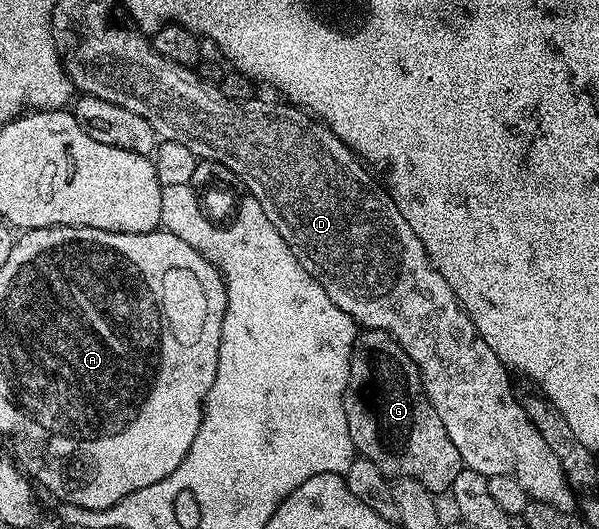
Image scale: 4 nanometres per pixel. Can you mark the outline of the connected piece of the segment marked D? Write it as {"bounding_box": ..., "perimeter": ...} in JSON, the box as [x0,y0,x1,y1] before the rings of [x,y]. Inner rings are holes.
{"bounding_box":[68,18,578,513],"perimeter":[[[89,18],[89,30],[85,30],[85,42],[81,44],[77,42],[77,46],[73,46],[73,50],[69,50],[68,66],[69,70],[72,70],[73,78],[77,79],[78,91],[82,95],[90,94],[99,100],[111,100],[111,104],[119,104],[121,108],[128,108],[131,112],[136,112],[139,116],[143,116],[143,120],[147,120],[147,124],[151,124],[151,128],[155,128],[158,139],[175,144],[187,144],[187,148],[191,148],[191,152],[198,160],[227,164],[227,168],[231,168],[231,172],[235,172],[238,183],[249,189],[246,191],[252,198],[259,200],[259,204],[263,208],[267,220],[271,220],[275,232],[279,232],[279,236],[283,236],[283,240],[287,240],[289,251],[297,257],[297,263],[303,264],[305,273],[310,274],[313,281],[320,284],[321,290],[327,292],[329,299],[343,312],[347,312],[347,316],[351,316],[358,327],[370,330],[388,330],[390,336],[401,345],[403,352],[407,352],[407,356],[411,356],[413,363],[421,370],[421,383],[425,389],[425,395],[429,397],[429,403],[433,405],[433,410],[439,416],[439,420],[443,420],[443,428],[447,428],[447,436],[451,436],[451,444],[455,444],[455,448],[459,448],[461,461],[468,469],[484,474],[488,479],[494,478],[497,474],[510,474],[512,478],[519,480],[519,484],[523,484],[530,499],[545,501],[562,512],[571,513],[578,509],[578,495],[569,485],[569,481],[565,479],[563,464],[559,464],[559,456],[555,456],[555,452],[551,452],[551,447],[547,445],[547,440],[543,440],[543,436],[539,436],[539,428],[535,428],[535,424],[531,424],[527,412],[523,412],[518,395],[512,394],[513,386],[509,383],[511,374],[505,363],[499,360],[499,356],[489,347],[487,340],[483,340],[483,336],[469,318],[469,313],[461,307],[461,302],[455,296],[451,284],[447,280],[443,280],[440,269],[434,266],[429,259],[429,254],[423,248],[419,236],[415,236],[415,232],[411,232],[411,224],[407,224],[407,220],[403,220],[403,212],[399,212],[399,208],[388,190],[366,169],[361,159],[343,144],[343,140],[339,140],[332,134],[324,122],[292,104],[282,104],[280,101],[277,103],[260,102],[260,100],[252,102],[231,100],[227,96],[223,96],[220,85],[203,81],[198,76],[196,69],[180,66],[159,56],[159,52],[153,50],[150,39],[146,35],[135,36],[118,30],[103,32],[99,18]]]}

